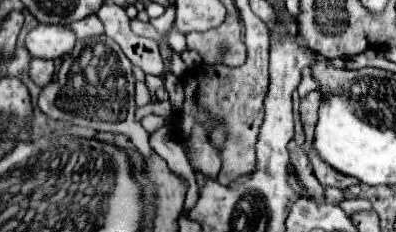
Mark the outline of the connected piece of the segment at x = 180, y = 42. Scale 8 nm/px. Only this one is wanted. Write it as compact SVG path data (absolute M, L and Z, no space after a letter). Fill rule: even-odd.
M175 23L172 24L169 30L168 42L172 49L179 54L187 49L185 35L176 29Z

